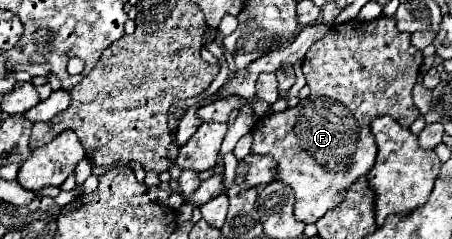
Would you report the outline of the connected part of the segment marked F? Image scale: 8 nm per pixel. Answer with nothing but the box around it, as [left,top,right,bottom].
[252,16,422,222]

